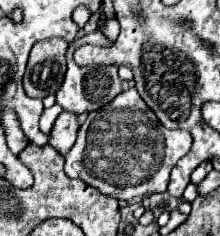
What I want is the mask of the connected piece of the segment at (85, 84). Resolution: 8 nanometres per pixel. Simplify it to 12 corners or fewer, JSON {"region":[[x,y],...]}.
{"region":[[93,30],[69,44],[67,74],[57,104],[71,114],[103,108],[135,88],[117,66],[79,68],[73,52],[83,44],[109,48]]}

